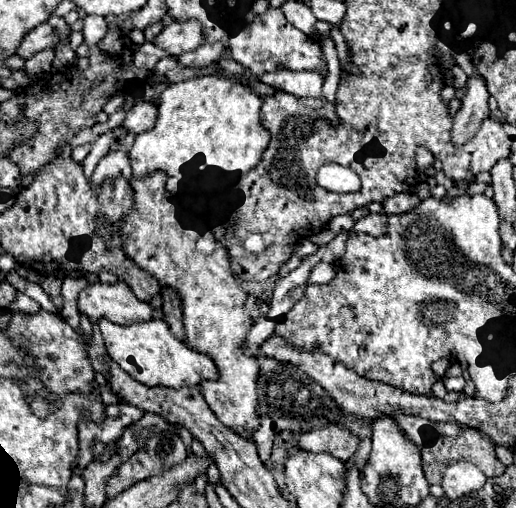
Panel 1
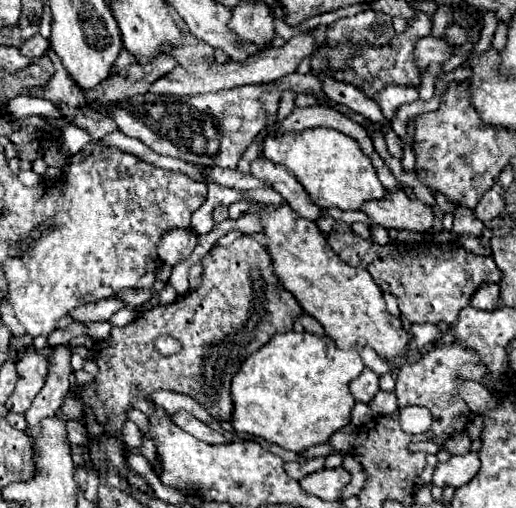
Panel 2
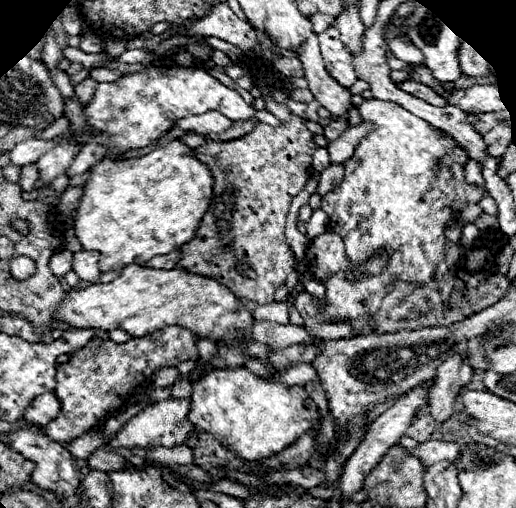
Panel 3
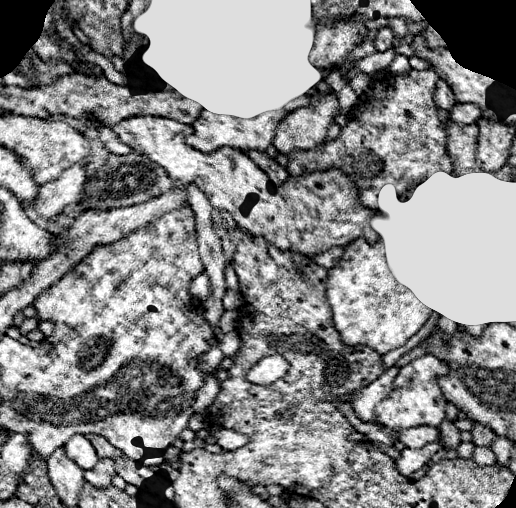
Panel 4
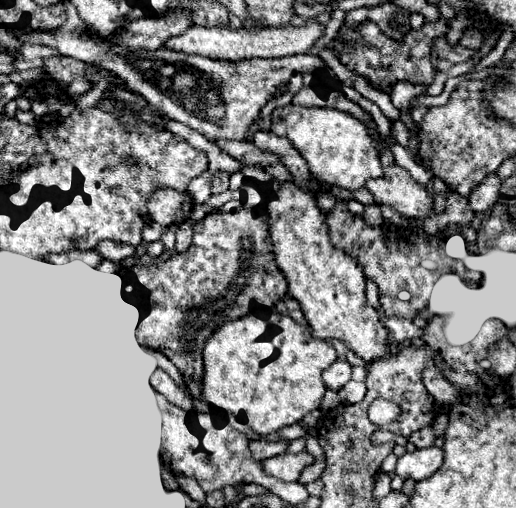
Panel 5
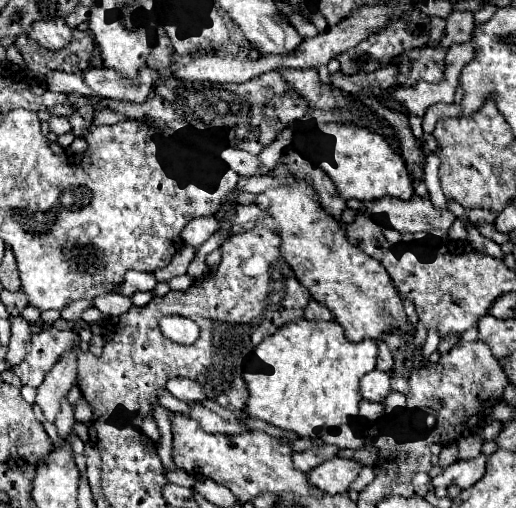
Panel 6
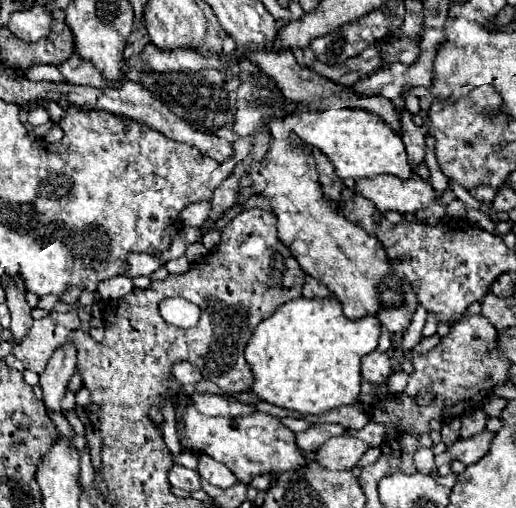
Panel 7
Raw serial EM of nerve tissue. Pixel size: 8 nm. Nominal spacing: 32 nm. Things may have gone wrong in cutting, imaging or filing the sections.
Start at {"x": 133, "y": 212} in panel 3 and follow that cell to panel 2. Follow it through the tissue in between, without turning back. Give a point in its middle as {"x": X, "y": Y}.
{"x": 294, "y": 392}

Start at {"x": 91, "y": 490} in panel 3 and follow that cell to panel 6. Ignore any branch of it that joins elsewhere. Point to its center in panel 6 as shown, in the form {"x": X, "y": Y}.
{"x": 509, "y": 220}

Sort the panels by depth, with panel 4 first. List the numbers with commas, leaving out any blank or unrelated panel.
4, 1, 7, 6, 2, 5, 3

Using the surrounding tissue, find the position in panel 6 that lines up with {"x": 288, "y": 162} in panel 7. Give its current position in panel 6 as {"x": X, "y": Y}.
{"x": 290, "y": 181}

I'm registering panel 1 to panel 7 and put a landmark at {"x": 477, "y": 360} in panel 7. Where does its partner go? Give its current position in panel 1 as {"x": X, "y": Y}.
{"x": 32, "y": 124}

